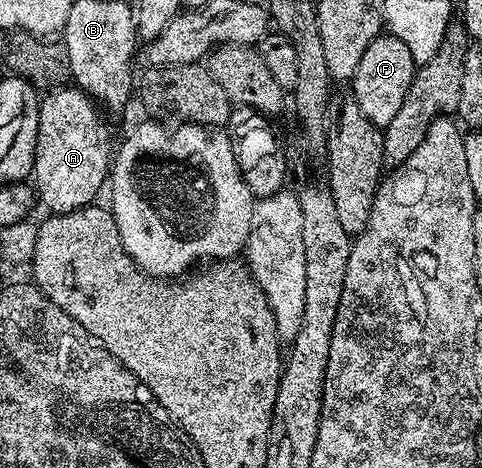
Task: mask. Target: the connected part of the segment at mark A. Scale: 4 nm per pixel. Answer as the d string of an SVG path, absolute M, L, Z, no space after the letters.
M75 85L57 87L40 99L38 113L38 137L36 138L36 166L34 168L34 190L41 204L45 203L49 212L61 215L74 209L91 207L97 202L96 194L105 190L110 179L110 168L114 158L112 135L99 115L97 104L86 92Z

